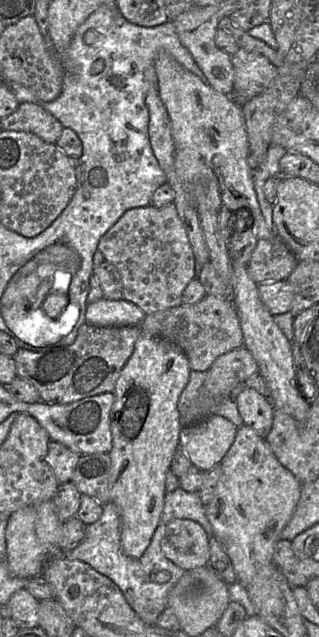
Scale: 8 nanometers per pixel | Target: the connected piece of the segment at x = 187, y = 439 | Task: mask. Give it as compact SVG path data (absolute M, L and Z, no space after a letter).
M214 414L192 425L184 426L180 433L180 446L191 463L202 472L217 467L234 442L238 427L228 419Z

